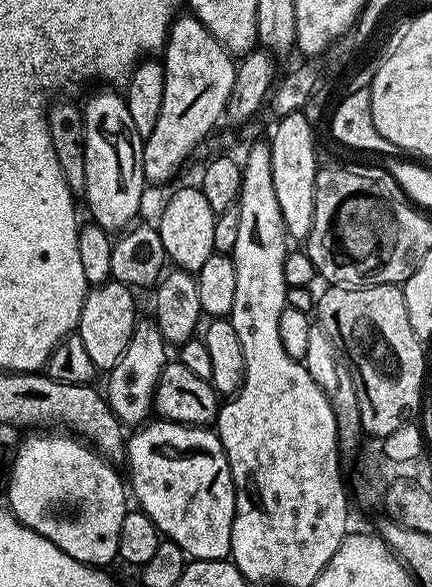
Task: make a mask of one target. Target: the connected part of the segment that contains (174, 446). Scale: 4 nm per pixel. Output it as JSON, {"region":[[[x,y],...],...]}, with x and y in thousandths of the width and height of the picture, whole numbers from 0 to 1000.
{"region":[[[352,714],[329,726],[315,727],[308,739],[292,744],[292,779],[289,792],[303,802],[299,811],[299,831],[329,872],[345,881],[356,893],[368,898],[370,908],[389,922],[396,922],[417,934],[442,954],[523,954],[535,945],[535,905],[539,903],[539,882],[544,881],[544,823],[535,813],[535,796],[525,785],[525,777],[516,770],[516,761],[505,741],[486,727],[454,726],[447,722],[405,722],[396,716]]]}

